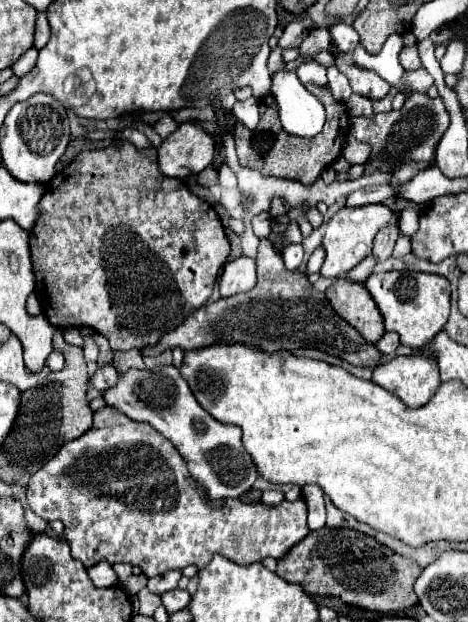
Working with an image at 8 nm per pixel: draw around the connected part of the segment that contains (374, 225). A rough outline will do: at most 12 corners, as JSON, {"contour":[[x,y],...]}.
{"contour":[[387,205],[343,207],[325,225],[323,277],[363,261],[379,229]]}

